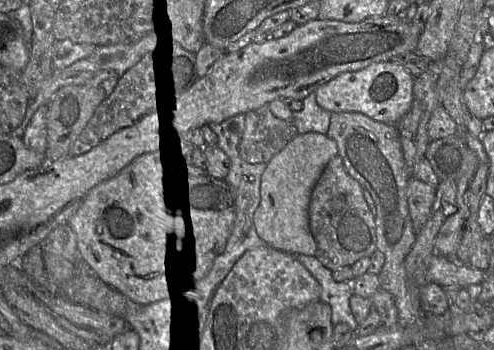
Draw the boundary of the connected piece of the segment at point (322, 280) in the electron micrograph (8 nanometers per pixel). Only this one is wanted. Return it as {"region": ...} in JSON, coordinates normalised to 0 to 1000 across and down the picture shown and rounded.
{"region":[[[593,729],[632,783],[650,820],[648,857],[668,871],[670,917],[678,931],[686,923],[702,926],[711,943],[725,931],[711,880],[709,849],[717,840],[711,806],[680,806],[672,774],[660,766],[638,731]]]}

